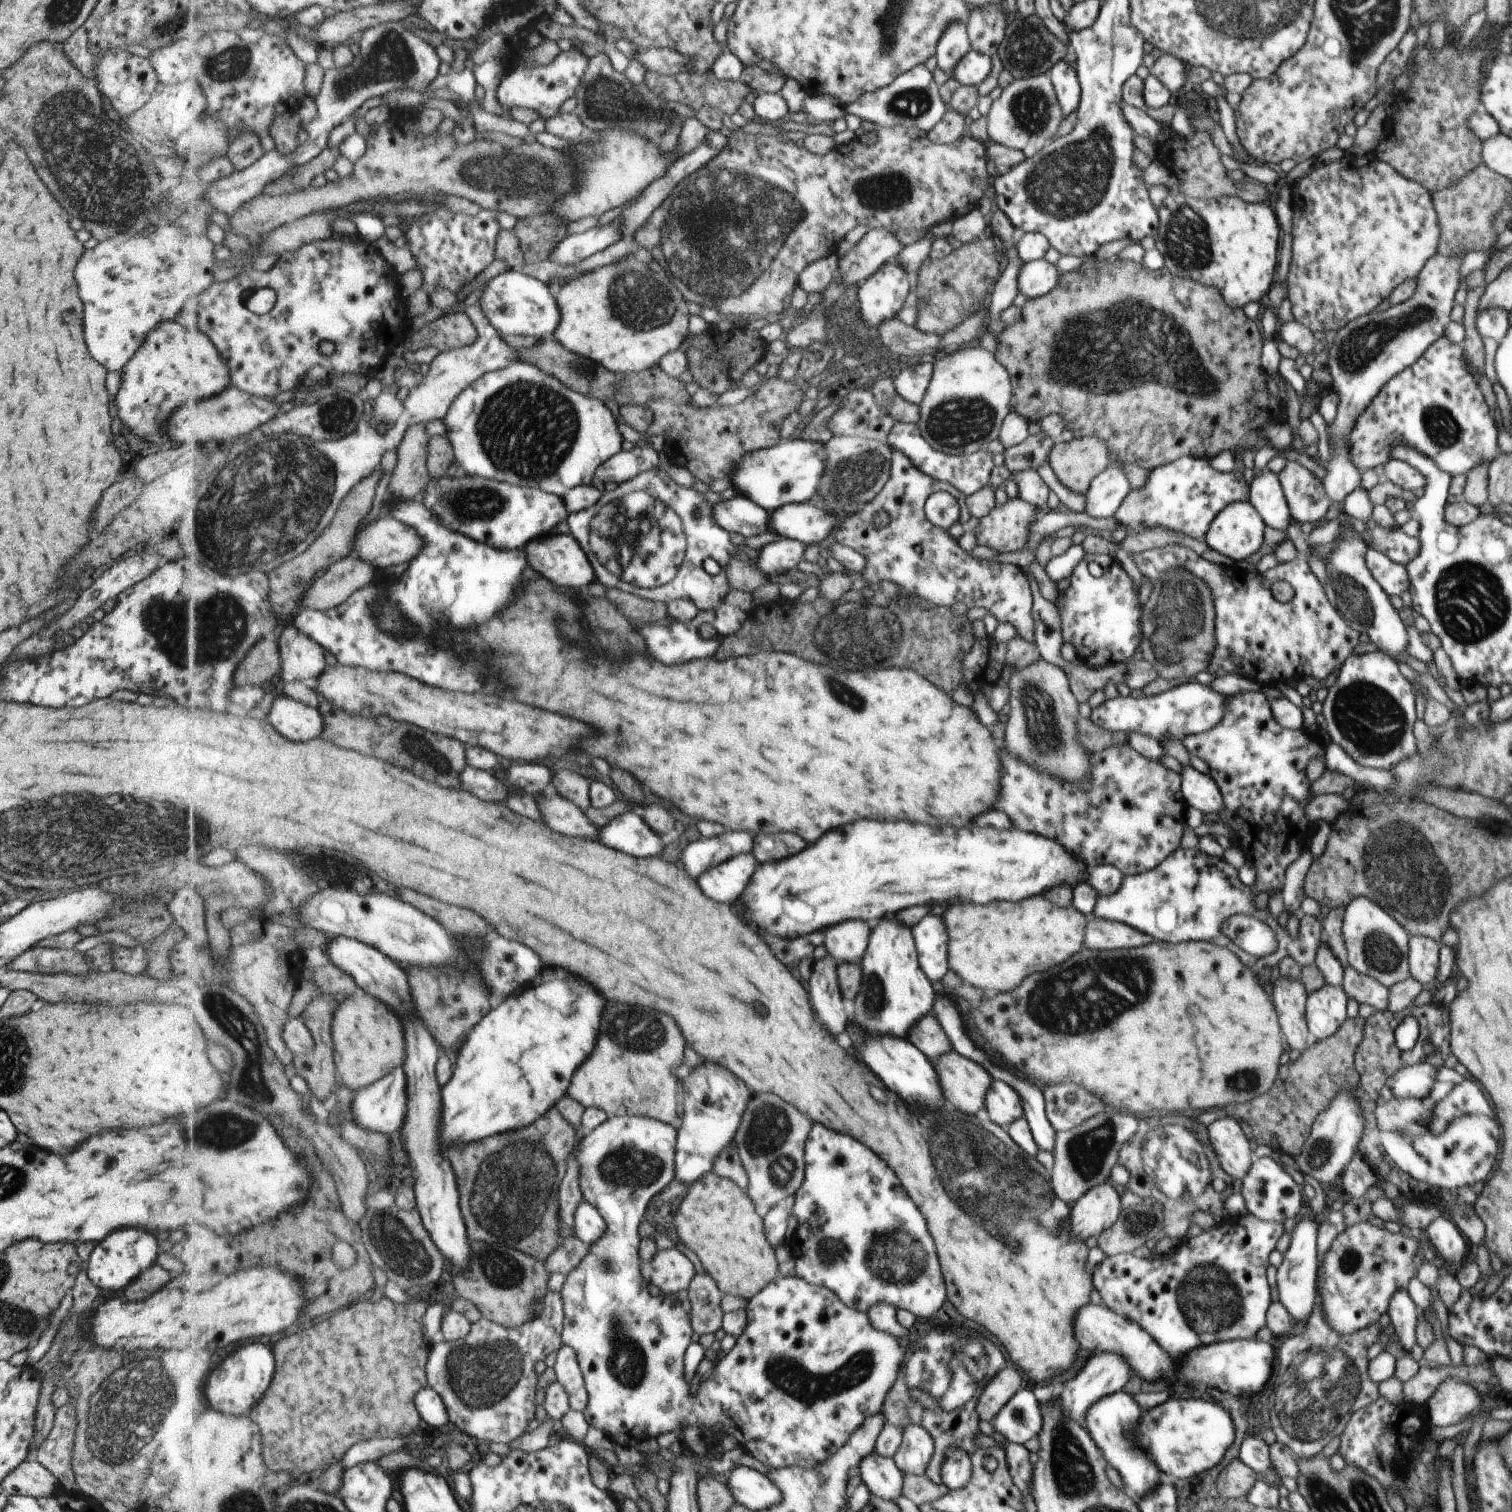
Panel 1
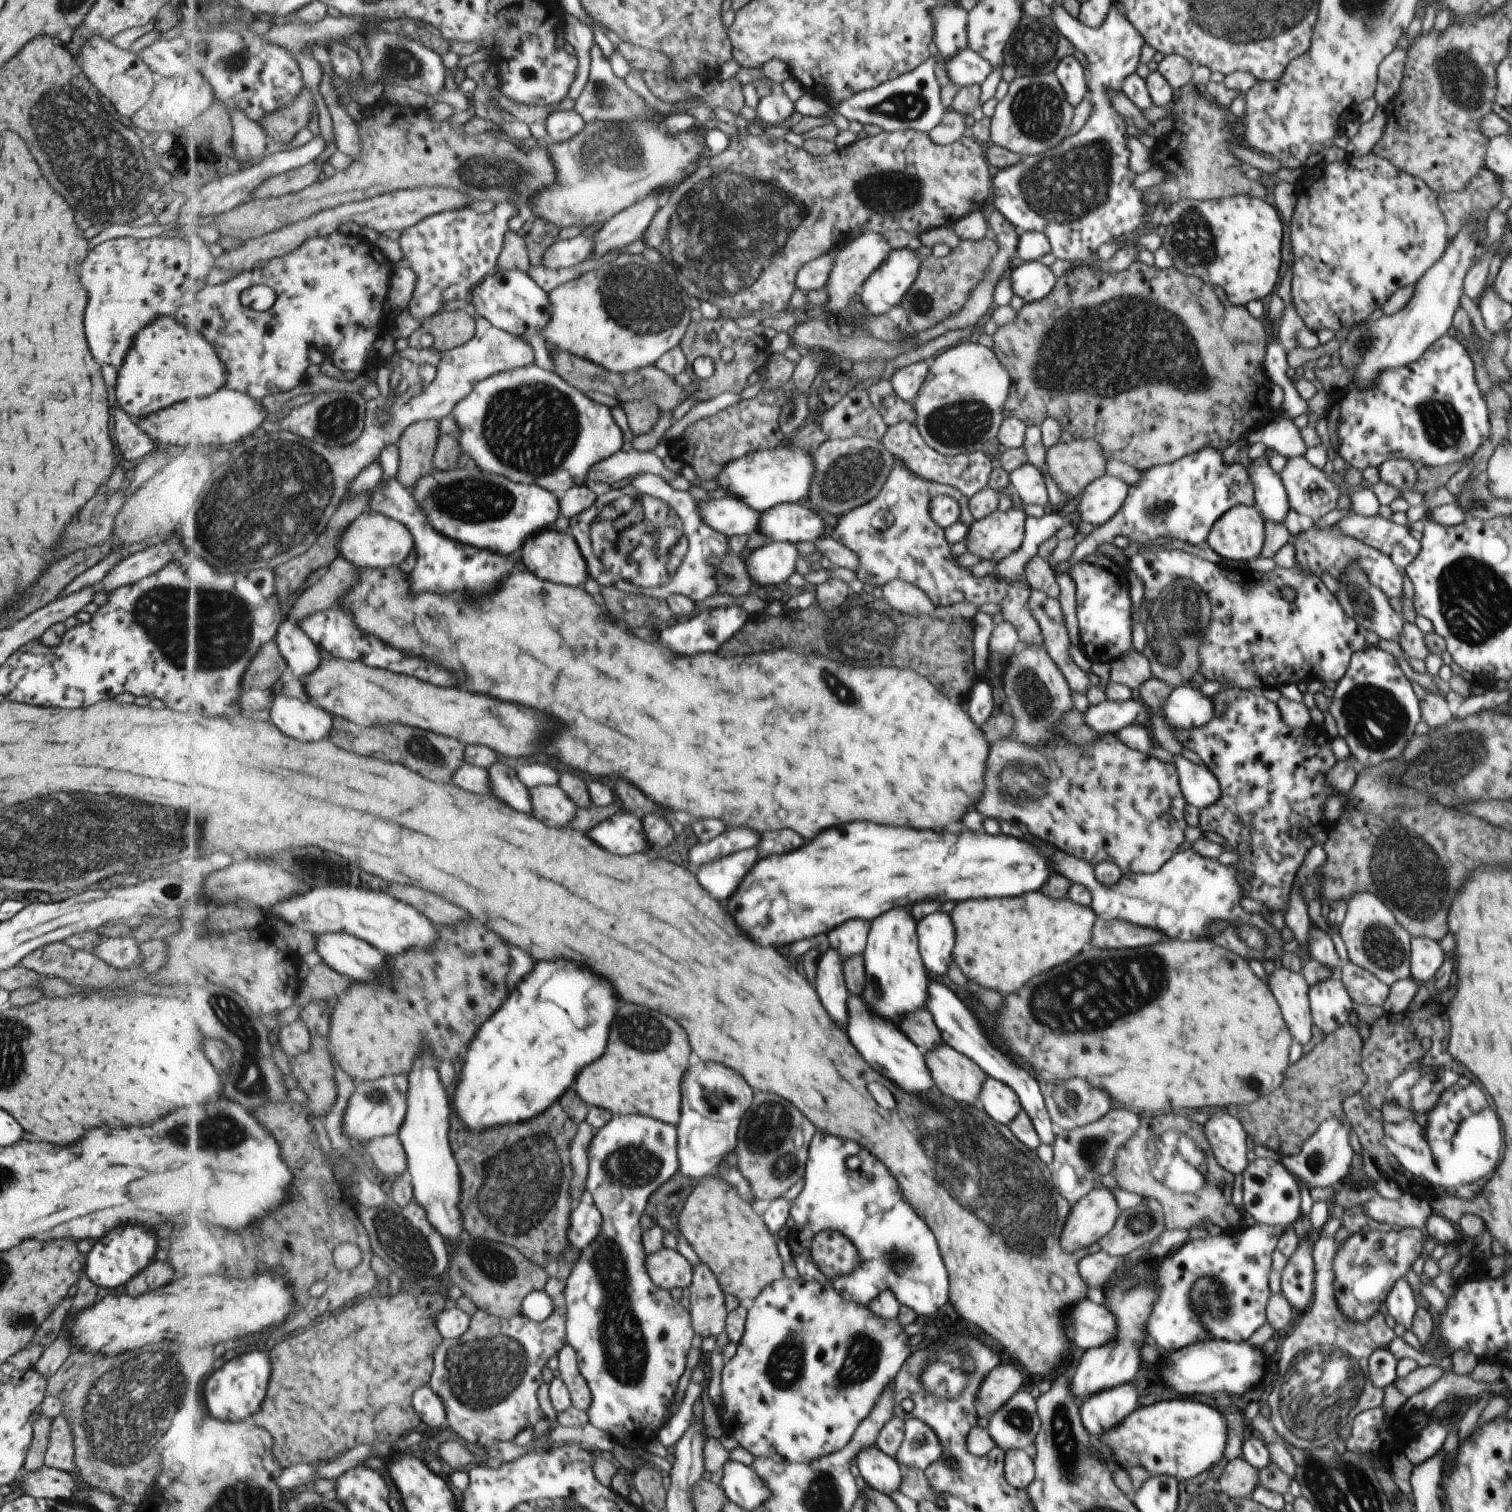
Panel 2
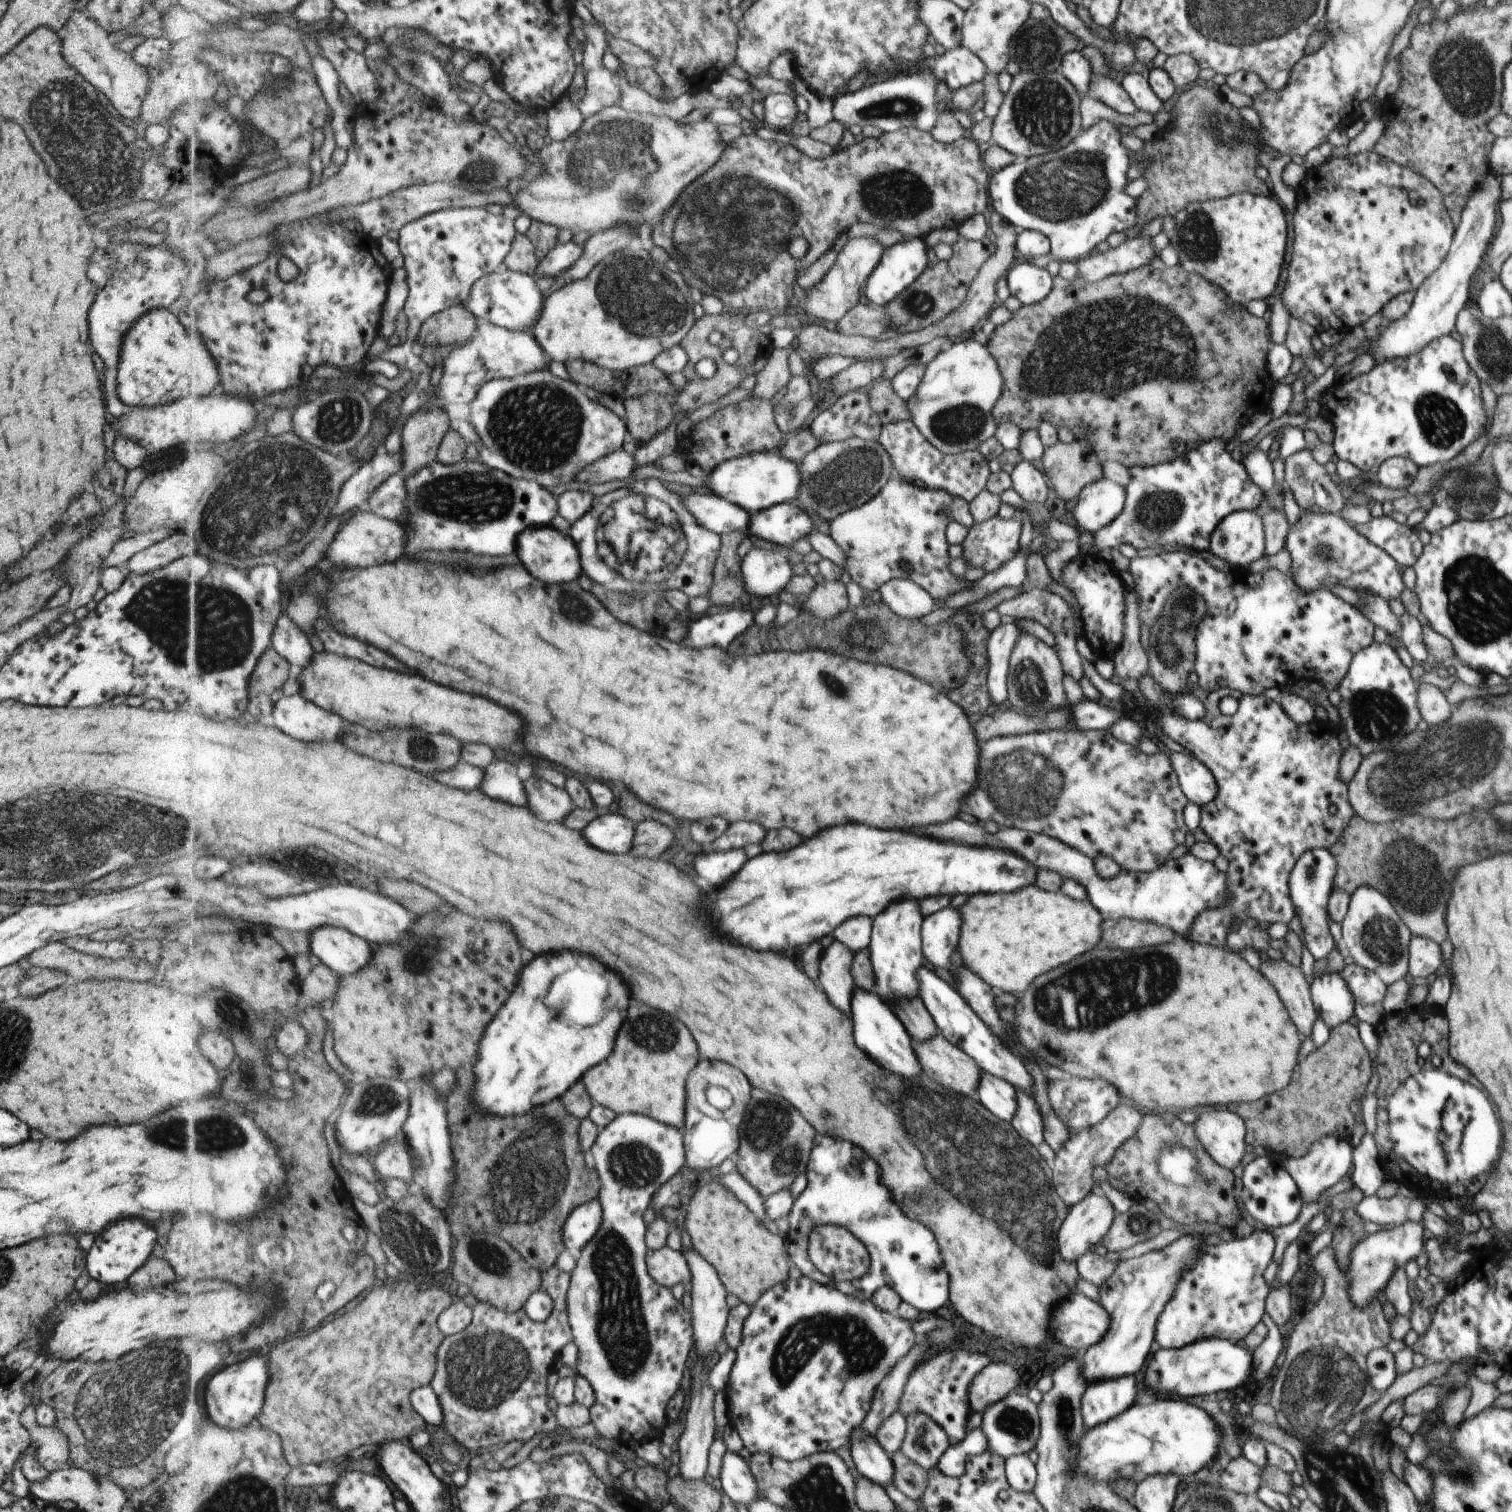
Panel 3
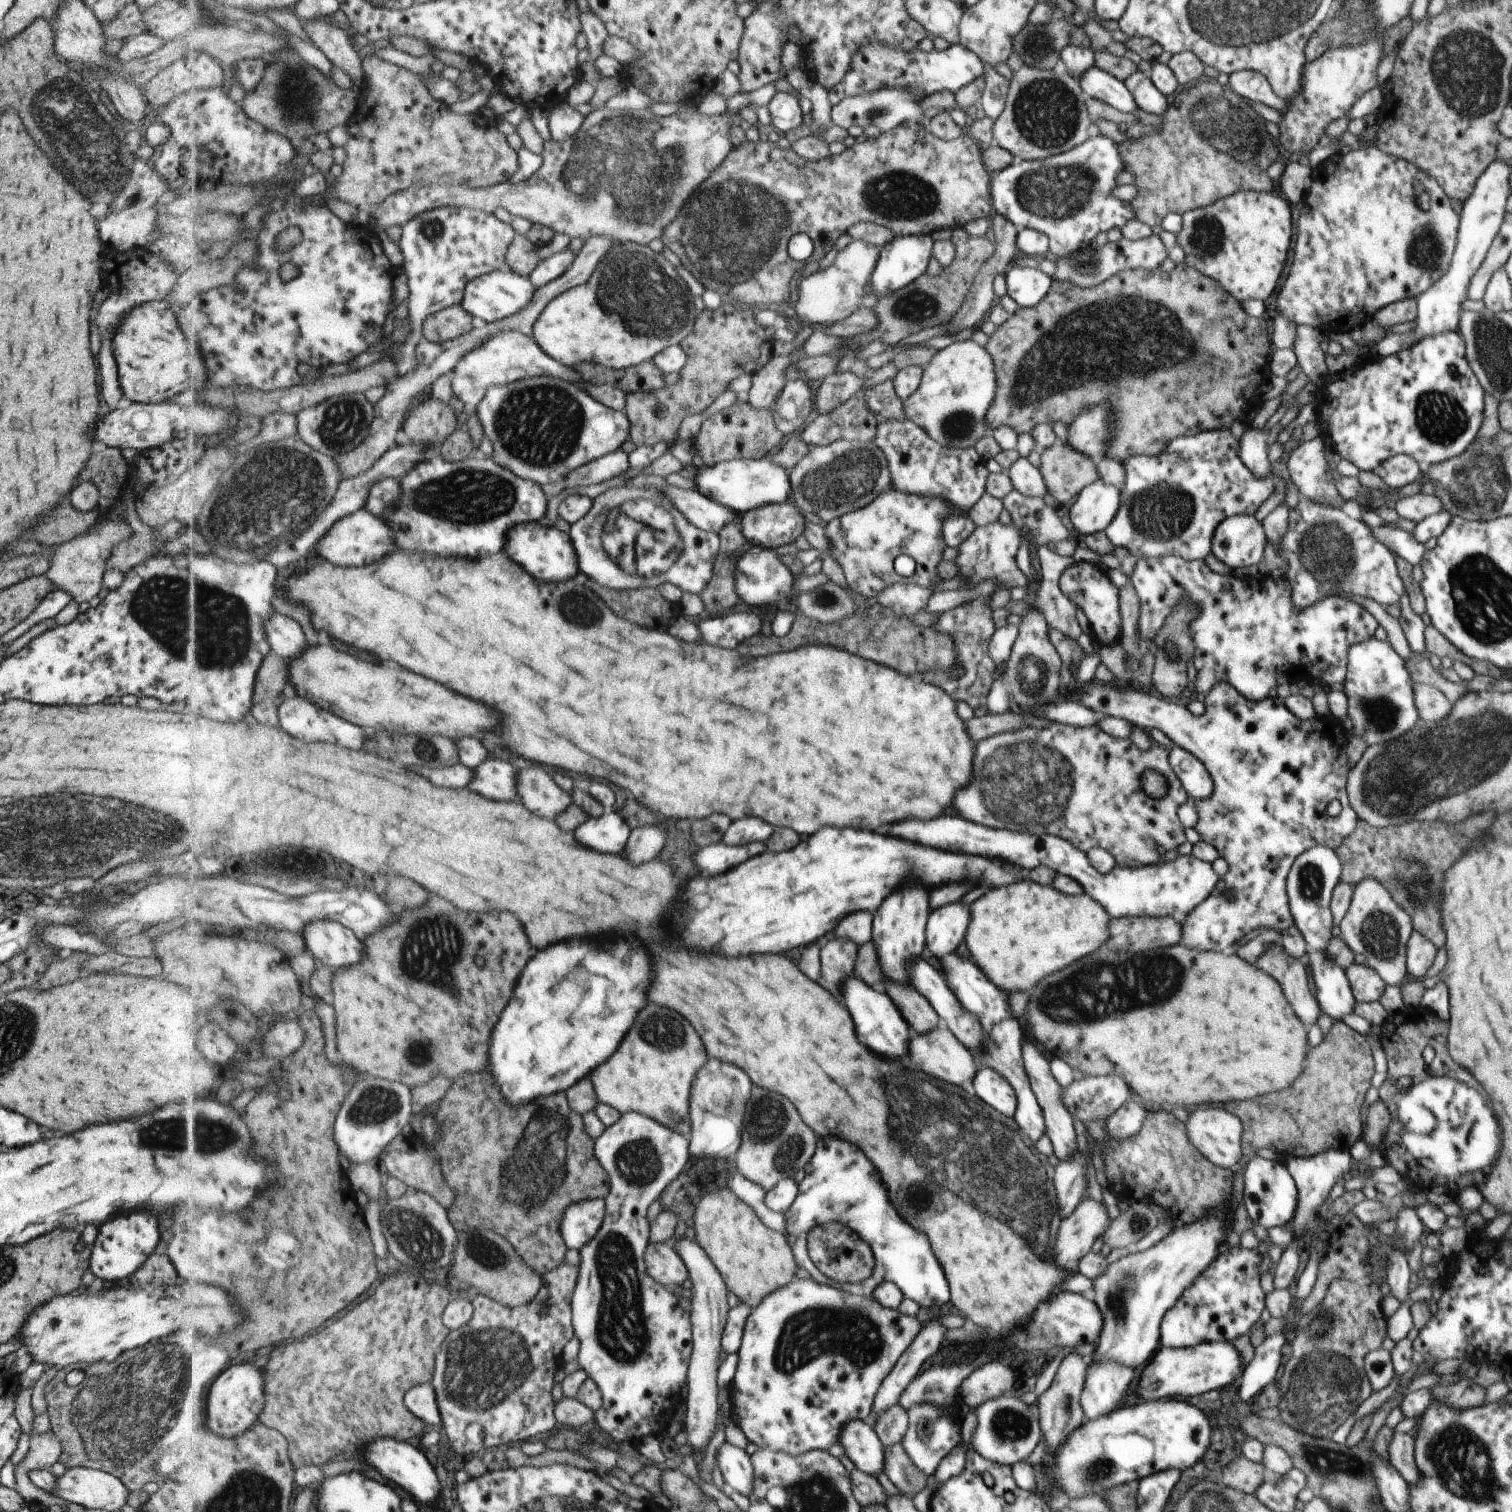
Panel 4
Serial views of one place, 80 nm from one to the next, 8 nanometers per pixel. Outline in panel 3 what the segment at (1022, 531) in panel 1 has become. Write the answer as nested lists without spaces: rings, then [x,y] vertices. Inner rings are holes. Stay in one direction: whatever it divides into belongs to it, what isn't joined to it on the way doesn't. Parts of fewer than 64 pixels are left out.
[[[996,515],[984,522],[975,522],[961,544],[963,548],[962,556],[968,562],[970,568],[980,568],[985,574],[998,570],[1005,562],[1016,556],[1016,552],[1020,548],[1020,542],[1018,542],[1020,530],[1022,530],[1022,524],[1016,520],[1015,516],[1010,520],[1005,520]]]

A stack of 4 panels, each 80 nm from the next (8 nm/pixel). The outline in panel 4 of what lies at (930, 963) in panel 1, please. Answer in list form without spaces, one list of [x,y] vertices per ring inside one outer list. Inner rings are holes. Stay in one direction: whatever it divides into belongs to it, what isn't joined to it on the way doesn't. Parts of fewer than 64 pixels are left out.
[[[964,902],[944,905],[931,911],[927,923],[927,945],[936,956],[936,964],[946,954],[954,953],[970,928],[970,906]]]

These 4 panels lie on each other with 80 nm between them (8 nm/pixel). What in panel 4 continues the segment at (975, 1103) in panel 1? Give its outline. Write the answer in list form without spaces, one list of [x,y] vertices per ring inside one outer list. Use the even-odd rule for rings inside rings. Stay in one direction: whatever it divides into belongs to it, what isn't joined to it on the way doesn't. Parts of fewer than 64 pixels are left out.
[[[934,1028],[927,1033],[916,1033],[909,1044],[909,1056],[912,1062],[920,1064],[928,1075],[938,1077],[950,1084],[964,1084],[974,1080],[978,1074],[978,1064],[973,1054],[949,1028]]]

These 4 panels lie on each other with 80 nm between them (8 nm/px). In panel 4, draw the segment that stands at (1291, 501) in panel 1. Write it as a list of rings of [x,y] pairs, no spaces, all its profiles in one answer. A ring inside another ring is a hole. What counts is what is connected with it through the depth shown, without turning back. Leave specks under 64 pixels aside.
[[[1318,436],[1301,445],[1288,455],[1287,467],[1292,484],[1300,495],[1320,504],[1342,508],[1343,498],[1335,485],[1335,476],[1326,461],[1328,440]]]

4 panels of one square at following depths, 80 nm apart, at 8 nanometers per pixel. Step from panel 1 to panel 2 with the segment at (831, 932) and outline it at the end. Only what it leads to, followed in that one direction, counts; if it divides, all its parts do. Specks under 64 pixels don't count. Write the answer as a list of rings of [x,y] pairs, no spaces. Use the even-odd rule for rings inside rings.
[[[850,920],[848,924],[844,924],[844,928],[835,928],[828,934],[831,947],[837,948],[845,960],[851,956],[863,954],[870,927],[869,920]]]

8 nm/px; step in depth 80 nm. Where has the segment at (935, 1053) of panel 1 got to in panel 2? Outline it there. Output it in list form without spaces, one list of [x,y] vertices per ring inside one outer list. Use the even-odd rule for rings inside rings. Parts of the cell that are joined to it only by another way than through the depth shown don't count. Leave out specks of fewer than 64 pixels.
[[[918,1008],[917,1011],[904,1015],[896,1022],[908,1038],[915,1041],[926,1052],[931,1051],[936,1045],[944,1043],[941,1040],[942,1033],[935,1024],[935,1019],[926,1008]]]

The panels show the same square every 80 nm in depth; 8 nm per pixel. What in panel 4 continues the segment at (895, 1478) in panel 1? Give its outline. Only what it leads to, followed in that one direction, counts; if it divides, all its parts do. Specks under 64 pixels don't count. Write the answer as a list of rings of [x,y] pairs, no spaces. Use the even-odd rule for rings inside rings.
[[[854,1419],[844,1423],[839,1442],[846,1448],[846,1454],[852,1459],[854,1467],[874,1476],[883,1472],[885,1448],[869,1421]]]

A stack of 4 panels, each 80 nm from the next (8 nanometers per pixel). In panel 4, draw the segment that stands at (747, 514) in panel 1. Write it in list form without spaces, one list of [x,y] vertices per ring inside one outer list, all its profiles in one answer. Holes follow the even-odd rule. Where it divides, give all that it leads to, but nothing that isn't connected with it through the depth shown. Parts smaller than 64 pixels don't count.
[[[669,485],[660,490],[663,490],[663,493],[688,517],[688,520],[702,530],[720,533],[730,521],[742,521],[743,514],[720,504],[716,499],[712,500],[696,488],[678,488]]]

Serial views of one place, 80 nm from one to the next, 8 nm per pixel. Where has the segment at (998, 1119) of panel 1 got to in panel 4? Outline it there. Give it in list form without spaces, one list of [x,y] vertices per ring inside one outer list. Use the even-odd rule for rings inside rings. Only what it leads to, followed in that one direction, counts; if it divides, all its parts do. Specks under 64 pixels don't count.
[[[978,1066],[978,1074],[973,1080],[973,1085],[975,1095],[979,1096],[980,1100],[986,1101],[1007,1117],[1014,1117],[1017,1107],[1015,1090],[999,1072]]]

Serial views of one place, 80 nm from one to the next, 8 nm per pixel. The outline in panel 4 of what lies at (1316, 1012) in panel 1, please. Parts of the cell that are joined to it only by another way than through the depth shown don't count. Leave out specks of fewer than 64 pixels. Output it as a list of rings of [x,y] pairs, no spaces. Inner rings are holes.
[[[1308,949],[1307,954],[1320,1008],[1334,1018],[1334,1022],[1341,1021],[1343,1016],[1353,1011],[1356,1004],[1345,970],[1329,959],[1326,950]]]

